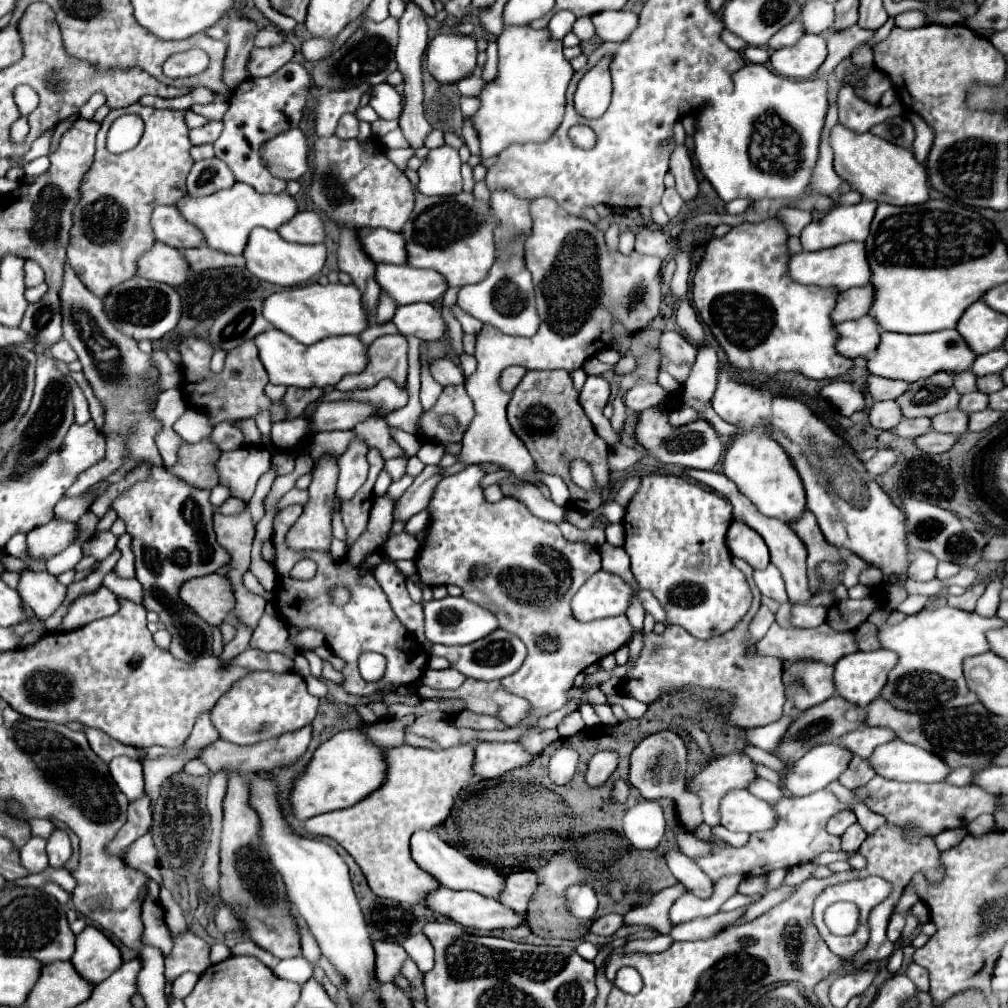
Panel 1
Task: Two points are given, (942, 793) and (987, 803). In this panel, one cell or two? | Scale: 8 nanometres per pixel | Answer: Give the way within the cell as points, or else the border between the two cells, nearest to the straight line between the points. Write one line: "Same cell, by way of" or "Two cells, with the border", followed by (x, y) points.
Same cell, by way of (965, 799)

